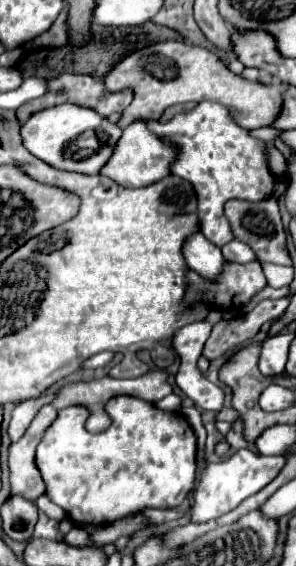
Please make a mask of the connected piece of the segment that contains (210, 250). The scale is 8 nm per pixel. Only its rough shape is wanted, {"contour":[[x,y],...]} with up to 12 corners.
{"contour":[[202,234],[184,244],[184,258],[192,270],[213,280],[225,259],[212,242],[200,246]]}

